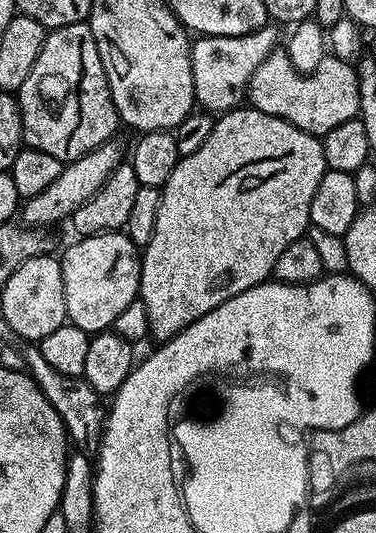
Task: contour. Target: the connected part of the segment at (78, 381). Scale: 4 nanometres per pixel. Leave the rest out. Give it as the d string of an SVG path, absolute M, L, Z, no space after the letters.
M22 346L20 353L25 358L28 374L32 375L33 380L39 385L43 397L51 401L51 409L59 413L70 444L84 455L96 456L101 447L101 434L105 428L106 408L103 406L102 396L98 395L95 389L91 389L91 385L84 377L67 377L67 373L59 373L59 369L54 369L43 357L40 346Z

